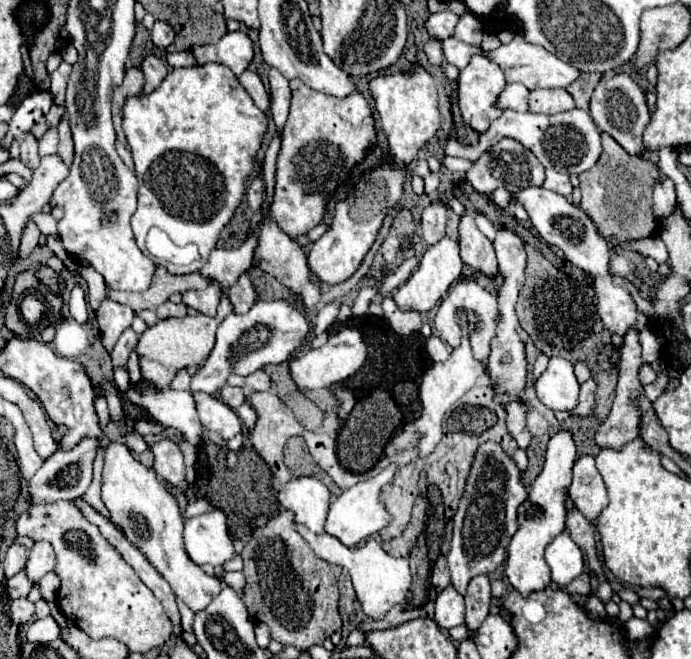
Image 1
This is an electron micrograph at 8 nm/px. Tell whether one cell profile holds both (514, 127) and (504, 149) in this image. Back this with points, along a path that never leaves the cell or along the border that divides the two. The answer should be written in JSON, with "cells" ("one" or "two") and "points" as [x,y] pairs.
{"cells":"two","points":[[473,164],[488,149],[491,149],[498,143],[500,139],[511,137],[522,143],[526,149],[532,151],[545,167],[545,170]]}

